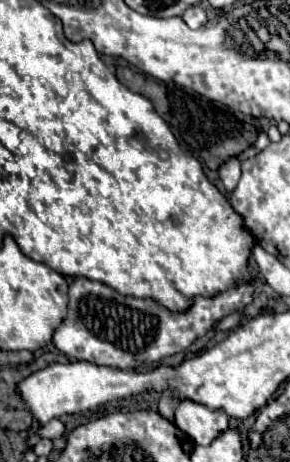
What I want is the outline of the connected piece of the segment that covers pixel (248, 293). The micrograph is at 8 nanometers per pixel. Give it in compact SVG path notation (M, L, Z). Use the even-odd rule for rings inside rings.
M77 276L69 288L69 314L53 334L57 350L75 360L97 366L129 370L161 362L167 356L189 350L189 346L205 336L223 316L245 308L253 302L255 282L241 282L215 296L195 296L193 304L183 312L171 312L153 298L123 296L115 288ZM83 308L83 316L81 316Z

